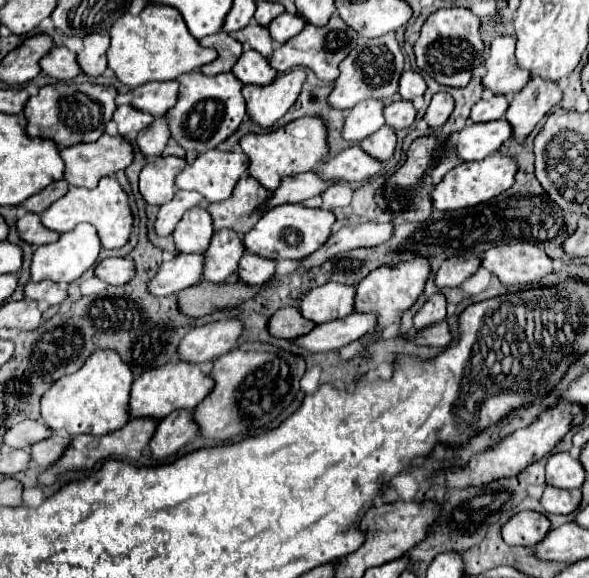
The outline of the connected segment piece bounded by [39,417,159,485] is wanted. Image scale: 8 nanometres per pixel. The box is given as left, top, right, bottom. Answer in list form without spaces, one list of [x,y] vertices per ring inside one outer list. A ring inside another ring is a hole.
[[[139,417],[139,419],[131,419],[123,429],[105,433],[105,435],[77,435],[71,439],[69,449],[63,453],[61,461],[57,461],[57,465],[53,465],[51,469],[47,469],[45,473],[39,475],[39,483],[41,485],[51,485],[55,481],[55,477],[63,471],[71,471],[71,469],[93,469],[93,465],[99,459],[107,459],[107,457],[117,457],[117,459],[127,459],[127,461],[137,461],[141,457],[141,451],[149,445],[149,441],[153,439],[153,431],[157,429],[159,421],[153,421],[149,417]]]

